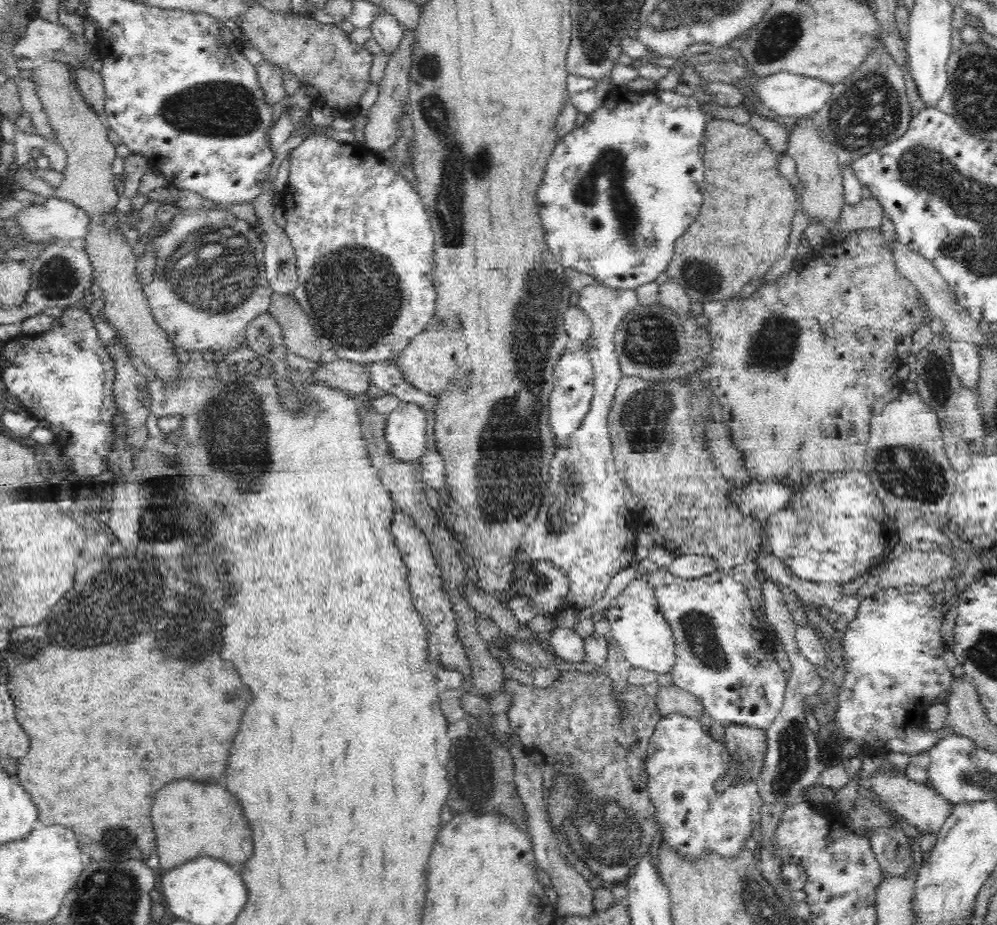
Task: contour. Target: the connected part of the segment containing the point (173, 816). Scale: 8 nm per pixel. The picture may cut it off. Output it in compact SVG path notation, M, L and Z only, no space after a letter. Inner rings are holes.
M192 780L166 784L152 804L152 824L156 832L158 869L168 870L198 857L222 858L224 862L246 862L252 854L252 832L240 814L240 804L224 788Z

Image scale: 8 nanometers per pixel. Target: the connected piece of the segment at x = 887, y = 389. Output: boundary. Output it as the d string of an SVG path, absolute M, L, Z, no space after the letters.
M854 230L854 232L850 232L850 234L842 240L842 246L824 246L824 250L818 251L818 258L814 258L814 260L810 259L810 262L804 264L800 270L792 267L788 272L784 272L784 274L779 278L775 280L766 280L765 283L759 289L755 290L748 298L737 296L732 299L725 300L723 302L724 306L720 316L710 321L708 329L712 344L710 344L710 354L704 358L706 381L709 383L710 391L714 396L716 396L716 398L718 398L718 403L722 405L724 424L728 427L734 444L736 444L738 450L740 450L743 455L745 467L752 478L757 479L760 482L779 481L796 491L801 489L808 478L813 475L818 477L826 476L830 475L830 472L834 472L834 470L836 470L836 473L838 470L840 470L840 472L862 471L862 466L864 466L866 456L866 444L868 442L868 428L870 426L872 416L880 414L889 402L897 399L900 394L904 392L902 386L903 383L896 375L897 366L900 362L900 359L897 356L897 346L902 342L902 338L906 335L913 335L920 325L930 325L932 318L931 313L928 310L928 305L926 305L926 301L922 300L919 290L903 274L898 272L894 257L893 249L884 243L884 237L880 230Z

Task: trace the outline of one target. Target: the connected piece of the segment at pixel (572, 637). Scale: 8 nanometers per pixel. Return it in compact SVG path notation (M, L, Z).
M556 626L550 631L546 646L564 661L585 661L583 638L578 636L574 629Z

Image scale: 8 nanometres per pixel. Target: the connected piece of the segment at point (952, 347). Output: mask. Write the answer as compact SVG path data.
M948 339L948 351L950 351L954 372L960 377L961 383L970 388L977 388L981 366L979 346Z

